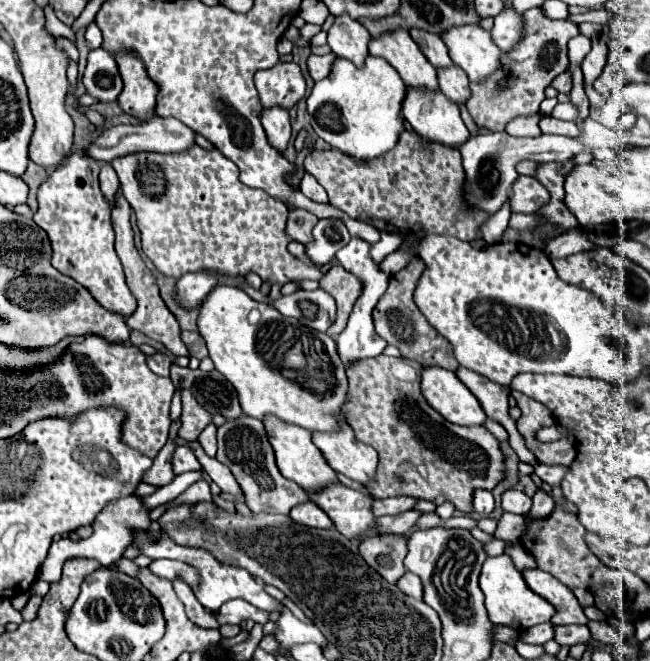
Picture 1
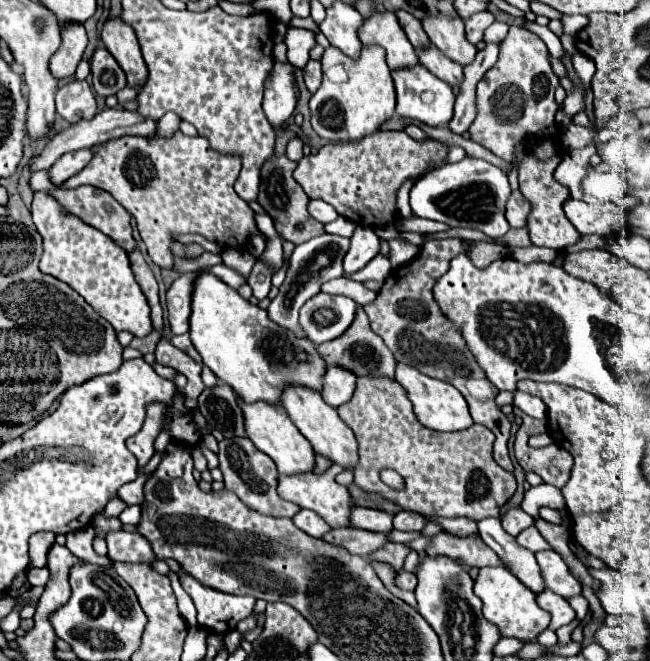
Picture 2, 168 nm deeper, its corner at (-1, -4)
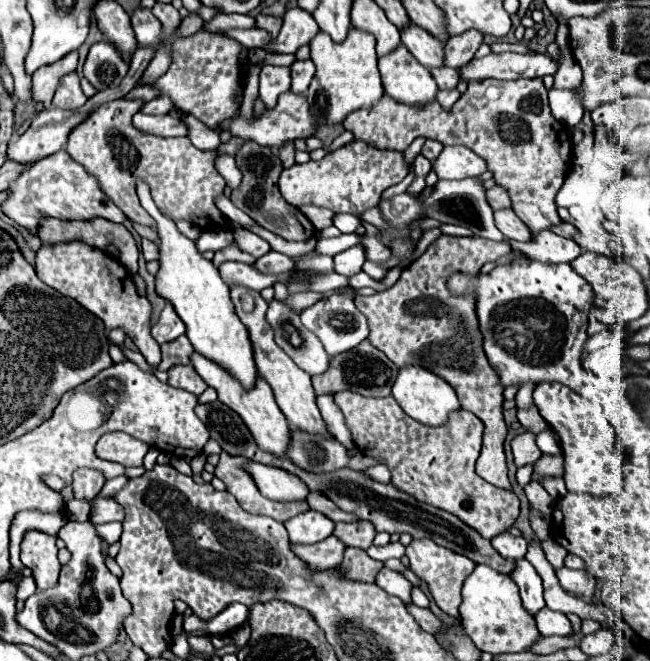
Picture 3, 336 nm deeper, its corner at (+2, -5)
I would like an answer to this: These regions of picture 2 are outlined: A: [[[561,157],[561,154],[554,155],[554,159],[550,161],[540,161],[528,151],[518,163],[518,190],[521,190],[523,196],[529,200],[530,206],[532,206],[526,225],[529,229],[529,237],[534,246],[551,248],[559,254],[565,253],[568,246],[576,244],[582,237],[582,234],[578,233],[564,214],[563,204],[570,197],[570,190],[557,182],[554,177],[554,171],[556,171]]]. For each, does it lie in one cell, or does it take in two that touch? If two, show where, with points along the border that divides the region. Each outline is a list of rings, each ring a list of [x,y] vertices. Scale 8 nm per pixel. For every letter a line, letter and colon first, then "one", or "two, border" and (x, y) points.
A: one

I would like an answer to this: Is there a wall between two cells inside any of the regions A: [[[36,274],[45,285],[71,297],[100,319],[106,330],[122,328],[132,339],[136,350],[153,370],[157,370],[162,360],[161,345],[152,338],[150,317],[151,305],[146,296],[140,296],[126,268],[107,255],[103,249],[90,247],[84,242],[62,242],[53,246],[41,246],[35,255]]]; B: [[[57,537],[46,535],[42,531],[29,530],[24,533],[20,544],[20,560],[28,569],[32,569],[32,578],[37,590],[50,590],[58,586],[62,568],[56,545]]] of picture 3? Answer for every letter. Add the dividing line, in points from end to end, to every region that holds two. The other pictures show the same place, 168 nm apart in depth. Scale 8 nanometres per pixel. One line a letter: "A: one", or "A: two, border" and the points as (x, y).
A: one
B: one

